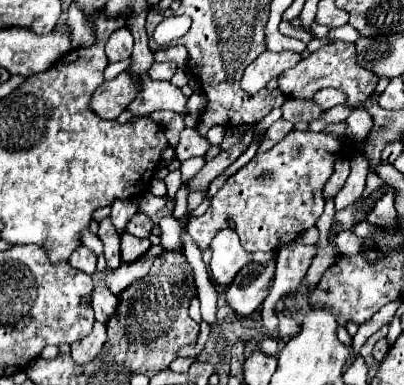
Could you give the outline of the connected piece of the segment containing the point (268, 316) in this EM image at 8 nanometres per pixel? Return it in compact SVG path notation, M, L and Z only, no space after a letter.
M291 242L287 246L281 246L277 254L279 258L277 258L277 268L275 268L275 282L261 308L263 326L271 332L277 332L277 326L279 326L279 320L275 316L277 302L285 296L285 292L295 290L301 284L311 264L311 258L315 254L315 246L301 246L299 242Z

